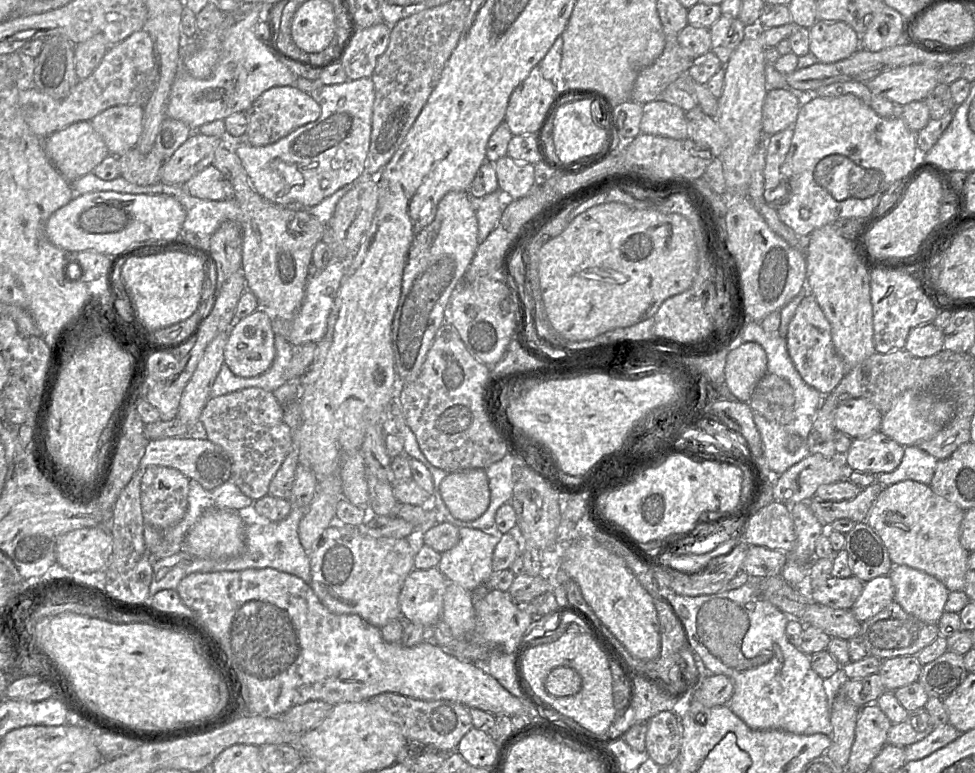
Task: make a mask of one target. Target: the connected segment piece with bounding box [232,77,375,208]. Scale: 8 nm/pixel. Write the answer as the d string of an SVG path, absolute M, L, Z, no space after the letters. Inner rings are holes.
M372 78L323 85L318 92L311 92L310 95L321 107L321 115L316 121L295 129L270 145L252 146L244 140L233 140L232 142L232 148L257 193L264 199L285 207L311 208L319 204L361 176L368 157L375 101Z

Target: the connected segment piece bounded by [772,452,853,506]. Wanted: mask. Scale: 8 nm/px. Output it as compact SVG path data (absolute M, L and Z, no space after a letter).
M836 452L831 458L826 458L821 454L809 454L783 474L772 475L774 501L791 506L803 500L811 500L820 485L849 480L852 471L845 463L845 455Z

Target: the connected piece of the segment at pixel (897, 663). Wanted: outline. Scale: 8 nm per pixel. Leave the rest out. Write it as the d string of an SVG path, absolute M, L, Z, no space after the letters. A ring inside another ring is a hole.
M917 656L884 659L878 674L887 691L894 691L918 680L922 665Z

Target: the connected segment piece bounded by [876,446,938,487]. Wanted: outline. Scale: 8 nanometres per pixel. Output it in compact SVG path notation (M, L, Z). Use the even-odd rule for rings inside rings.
M917 446L904 448L904 455L899 466L890 473L877 475L877 483L887 487L905 480L913 480L929 485L934 476L938 460L919 449Z

